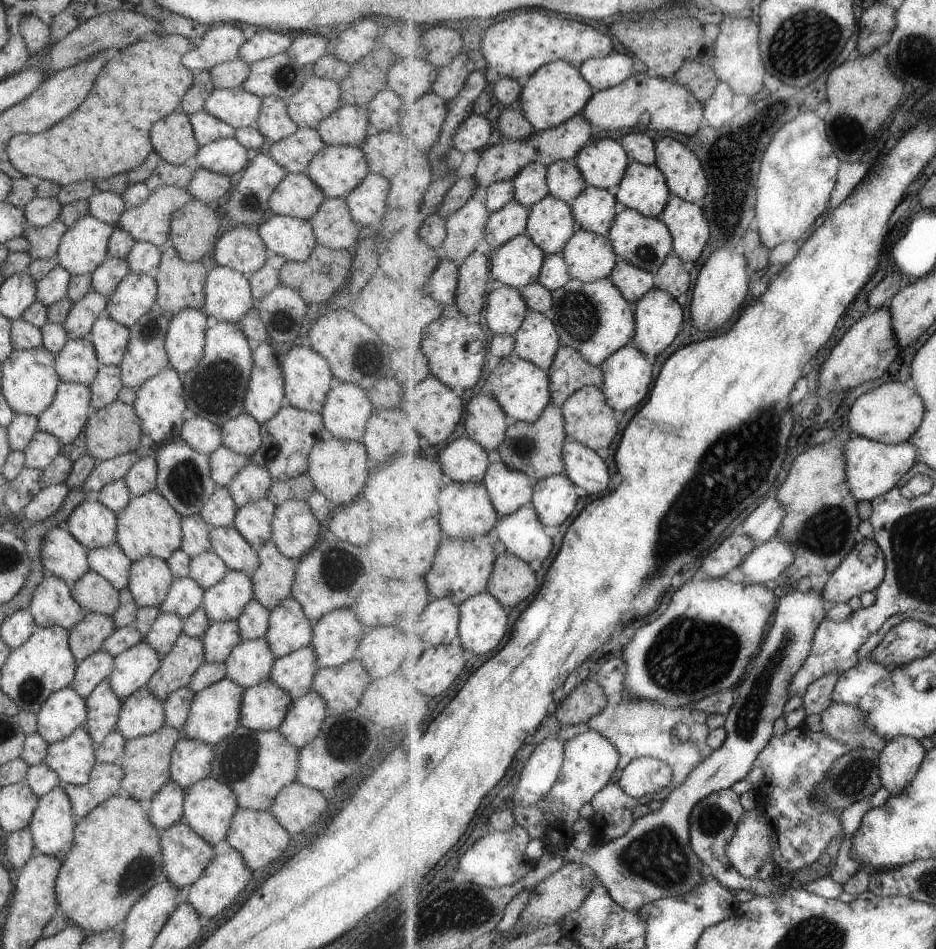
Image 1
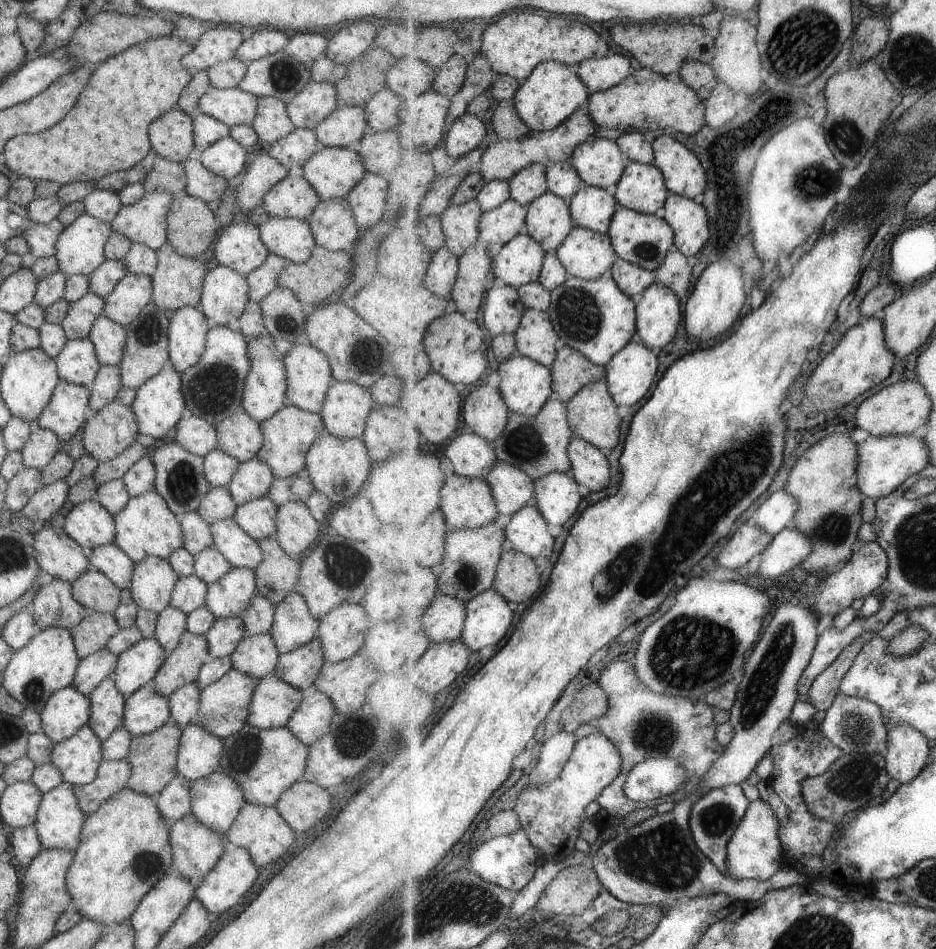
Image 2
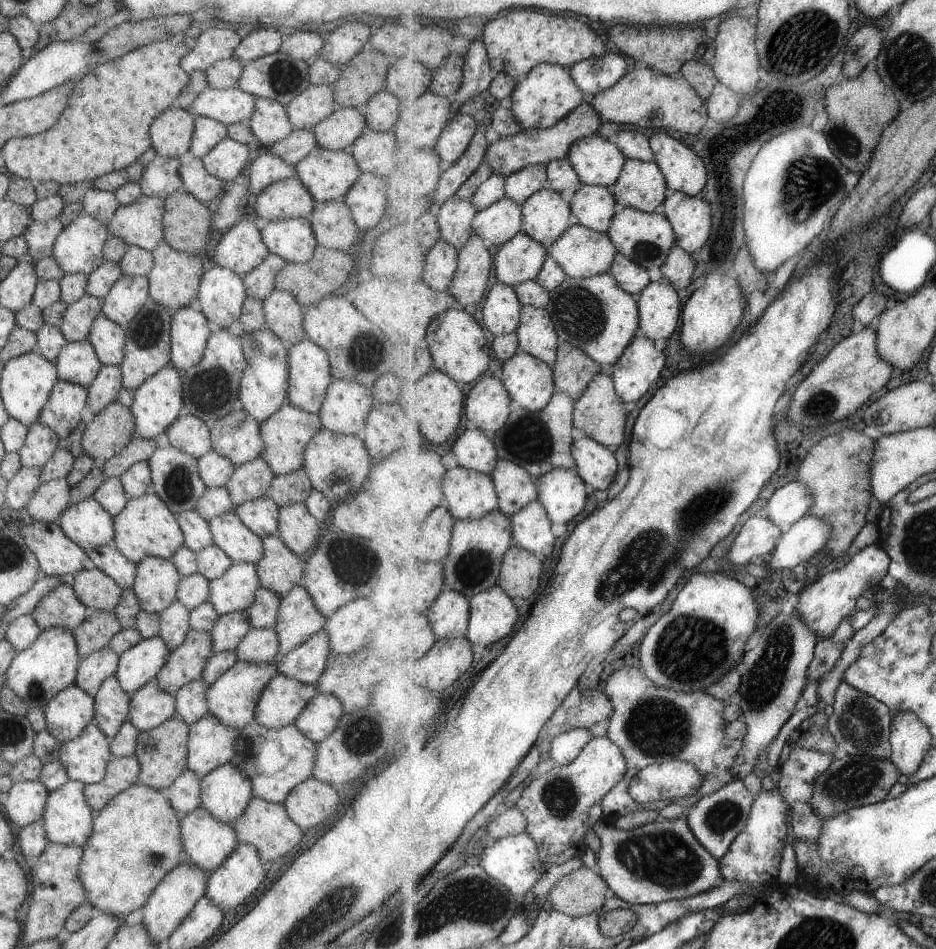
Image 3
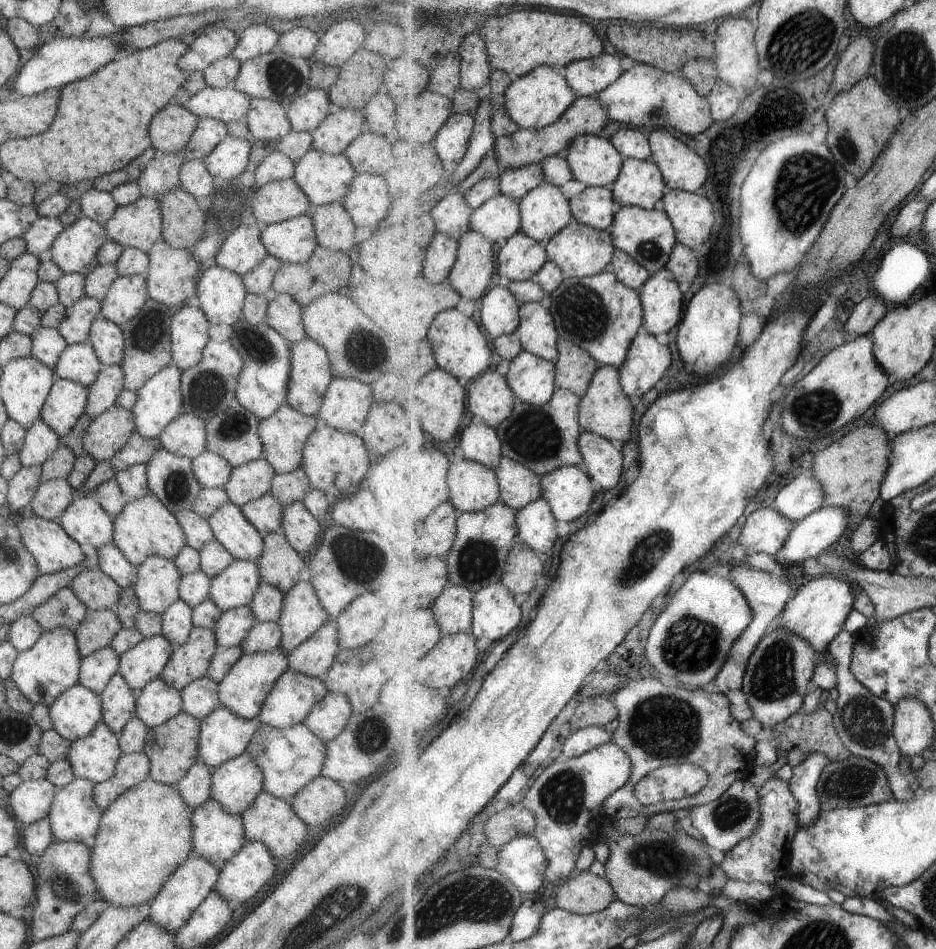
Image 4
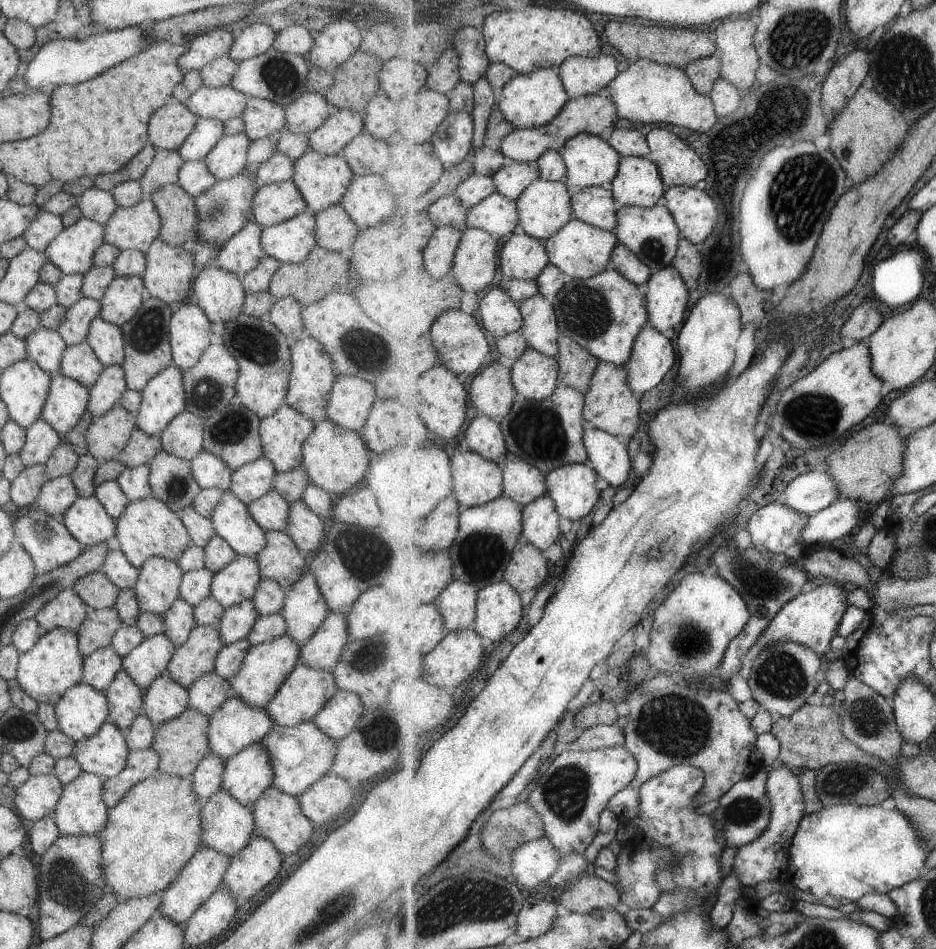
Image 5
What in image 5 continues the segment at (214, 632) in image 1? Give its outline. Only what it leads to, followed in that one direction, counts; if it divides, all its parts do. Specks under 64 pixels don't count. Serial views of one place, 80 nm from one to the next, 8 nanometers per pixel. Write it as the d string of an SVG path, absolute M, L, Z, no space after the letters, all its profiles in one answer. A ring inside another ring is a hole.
M251 599L228 606L222 612L216 626L220 642L229 645L239 639L246 638L258 615Z

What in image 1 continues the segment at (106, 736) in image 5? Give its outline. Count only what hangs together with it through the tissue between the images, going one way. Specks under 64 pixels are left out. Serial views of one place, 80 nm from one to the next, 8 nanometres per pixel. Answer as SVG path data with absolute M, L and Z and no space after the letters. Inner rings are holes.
M79 726L60 741L48 744L43 764L59 777L61 783L81 786L87 782L96 763L94 750L88 732Z

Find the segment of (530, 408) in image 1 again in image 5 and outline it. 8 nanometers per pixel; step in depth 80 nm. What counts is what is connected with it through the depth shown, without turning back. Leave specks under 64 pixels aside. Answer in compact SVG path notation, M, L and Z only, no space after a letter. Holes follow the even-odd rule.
M529 348L510 370L518 394L532 401L549 398L558 388L560 364L537 349Z

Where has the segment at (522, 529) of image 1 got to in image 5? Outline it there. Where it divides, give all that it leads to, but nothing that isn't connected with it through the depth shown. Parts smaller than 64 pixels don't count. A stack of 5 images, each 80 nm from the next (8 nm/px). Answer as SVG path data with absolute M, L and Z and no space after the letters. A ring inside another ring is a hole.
M548 494L524 506L523 537L541 550L547 550L561 538L561 515L554 498Z

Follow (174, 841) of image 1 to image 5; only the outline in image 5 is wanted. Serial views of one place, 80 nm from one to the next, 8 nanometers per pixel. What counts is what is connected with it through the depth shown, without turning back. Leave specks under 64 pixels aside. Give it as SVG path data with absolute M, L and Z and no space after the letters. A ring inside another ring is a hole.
M224 790L214 792L200 806L199 818L201 846L216 850L229 858L237 854L253 836L252 810L234 798L228 797Z

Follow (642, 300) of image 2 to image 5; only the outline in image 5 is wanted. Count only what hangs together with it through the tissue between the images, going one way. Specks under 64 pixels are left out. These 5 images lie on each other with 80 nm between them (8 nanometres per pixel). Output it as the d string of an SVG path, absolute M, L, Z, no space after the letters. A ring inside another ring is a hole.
M667 267L652 274L642 288L647 295L651 324L657 330L665 332L681 326L687 320L689 290L677 267Z

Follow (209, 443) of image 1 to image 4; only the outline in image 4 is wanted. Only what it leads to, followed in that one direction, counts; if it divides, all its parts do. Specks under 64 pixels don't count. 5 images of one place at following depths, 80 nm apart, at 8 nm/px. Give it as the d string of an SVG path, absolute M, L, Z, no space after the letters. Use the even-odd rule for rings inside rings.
M179 413L156 436L167 452L195 458L206 449L205 422L189 413Z

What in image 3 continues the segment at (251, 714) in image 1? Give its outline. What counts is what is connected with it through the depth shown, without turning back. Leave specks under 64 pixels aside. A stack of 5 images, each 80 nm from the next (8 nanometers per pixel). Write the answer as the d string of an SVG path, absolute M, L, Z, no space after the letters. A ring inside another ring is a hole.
M277 673L260 692L252 722L268 729L291 725L317 693L314 684L308 685Z

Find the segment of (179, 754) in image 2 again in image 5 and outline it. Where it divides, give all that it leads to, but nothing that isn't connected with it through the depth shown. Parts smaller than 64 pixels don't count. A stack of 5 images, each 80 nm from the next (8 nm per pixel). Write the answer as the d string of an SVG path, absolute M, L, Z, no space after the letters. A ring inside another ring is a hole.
M229 695L221 703L221 706L211 714L209 720L206 730L207 752L216 754L225 760L252 742L259 741L276 724L271 717L268 717L264 708L254 709L249 705L244 705L244 702L235 695Z

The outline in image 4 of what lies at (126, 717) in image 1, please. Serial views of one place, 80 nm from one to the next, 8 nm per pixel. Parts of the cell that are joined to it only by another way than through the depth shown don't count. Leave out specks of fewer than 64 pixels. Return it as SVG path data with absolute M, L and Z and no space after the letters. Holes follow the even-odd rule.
M159 677L152 678L135 698L134 716L149 729L182 710L180 692Z

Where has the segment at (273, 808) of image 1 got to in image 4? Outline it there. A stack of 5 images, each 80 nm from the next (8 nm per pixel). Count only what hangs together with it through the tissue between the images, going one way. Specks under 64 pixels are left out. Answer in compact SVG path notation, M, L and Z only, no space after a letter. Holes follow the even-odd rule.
M317 775L290 800L295 816L309 826L317 826L333 818L345 806L343 788L330 778Z

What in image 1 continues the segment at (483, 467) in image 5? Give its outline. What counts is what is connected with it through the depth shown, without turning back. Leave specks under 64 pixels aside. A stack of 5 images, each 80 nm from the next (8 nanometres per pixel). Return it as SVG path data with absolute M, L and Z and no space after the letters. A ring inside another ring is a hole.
M453 481L439 495L439 516L444 536L460 541L470 541L489 534L500 514L484 484Z

